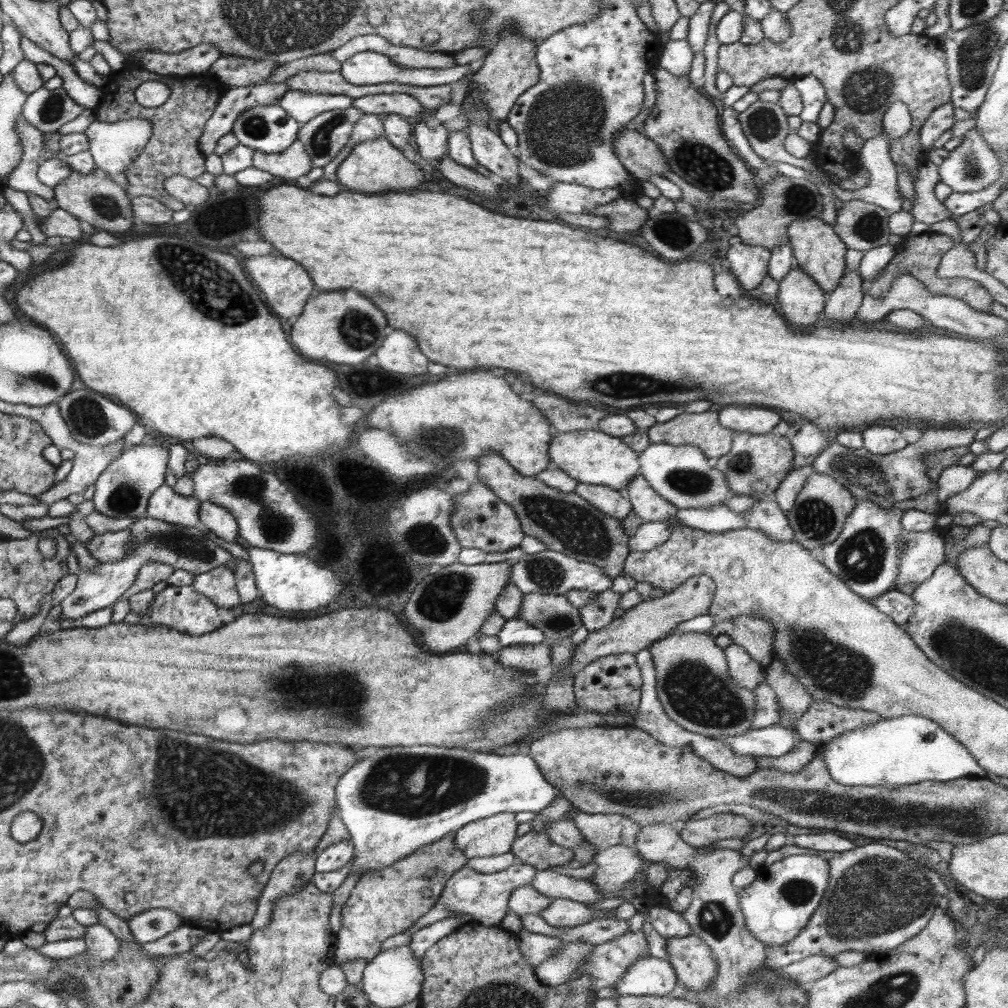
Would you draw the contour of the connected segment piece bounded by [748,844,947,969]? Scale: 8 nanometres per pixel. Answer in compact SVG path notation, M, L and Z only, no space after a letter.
M786 844L775 851L764 851L761 855L752 855L748 866L758 870L761 866L774 864L788 855L804 853L822 856L830 864L828 885L806 927L802 928L802 931L789 943L769 946L770 955L765 964L770 968L781 969L788 964L808 958L808 956L836 957L844 950L854 950L865 956L884 954L884 952L904 944L907 940L916 938L926 924L931 922L938 903L947 894L946 886L937 872L926 868L922 862L910 858L906 853L896 850L896 848L890 848L890 846L884 846L884 844L868 844L868 846L856 847L846 852L812 851Z

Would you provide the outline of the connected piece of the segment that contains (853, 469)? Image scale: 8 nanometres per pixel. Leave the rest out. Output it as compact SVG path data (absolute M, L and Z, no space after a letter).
M923 427L921 438L906 445L902 450L890 454L874 454L863 446L858 449L846 449L842 444L836 442L828 445L816 456L812 462L812 468L844 485L858 501L870 500L878 504L880 508L894 509L896 502L918 498L926 492L936 492L936 482L930 482L926 475L926 465L922 464L924 456L937 449L968 447L975 441L976 429L973 428L929 428Z

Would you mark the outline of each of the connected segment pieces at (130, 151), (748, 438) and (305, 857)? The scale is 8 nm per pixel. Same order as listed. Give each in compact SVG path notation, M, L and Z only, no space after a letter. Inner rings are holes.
M130 118L128 120L118 120L112 123L94 121L84 132L88 137L88 149L97 168L106 172L106 174L122 174L126 176L126 168L140 156L143 148L148 143L152 135L152 126L148 120L140 118Z
M738 433L732 440L732 448L724 456L719 456L716 468L726 475L726 482L736 495L748 495L758 500L772 497L780 481L793 469L794 450L790 440L778 434Z
M315 849L310 852L296 851L282 859L271 873L266 887L258 897L258 908L250 922L251 928L264 928L270 922L274 909L274 899L278 895L300 891L305 882L309 882L315 874ZM300 875L302 878L298 878Z

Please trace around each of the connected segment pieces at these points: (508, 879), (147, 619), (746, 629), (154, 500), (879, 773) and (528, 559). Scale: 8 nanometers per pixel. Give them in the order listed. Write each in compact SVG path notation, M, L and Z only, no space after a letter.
M520 860L511 864L506 870L494 874L481 874L464 865L460 870L454 872L454 875L445 883L445 888L432 910L428 910L424 916L421 916L408 931L416 932L426 925L442 920L448 916L448 913L452 913L452 909L469 914L472 920L478 921L480 924L500 925L504 916L509 913L508 897L510 897L510 893L524 884L531 883L536 871L538 871L536 868L524 864Z
M167 585L162 591L154 594L154 600L152 600L146 615L138 616L137 613L130 611L122 622L126 624L163 626L194 636L212 632L223 625L222 619L218 615L218 607L212 604L212 601L206 596L194 592L191 585L180 587Z
M738 616L732 620L722 620L706 633L714 639L719 634L728 635L732 643L742 646L752 660L762 667L767 667L773 660L774 628L760 616Z
M162 483L150 495L146 515L184 527L197 526L200 525L200 501L193 495L180 496Z
M926 716L880 719L844 731L820 746L819 752L830 777L838 784L850 787L883 787L894 791L923 781L945 782L963 777L982 779L987 774L950 732Z
M544 550L537 554L525 554L519 562L515 562L510 569L510 581L512 581L525 595L531 592L543 592L551 595L565 595L572 589L584 589L593 593L599 593L612 588L612 580L602 572L595 564L590 564L562 552Z

